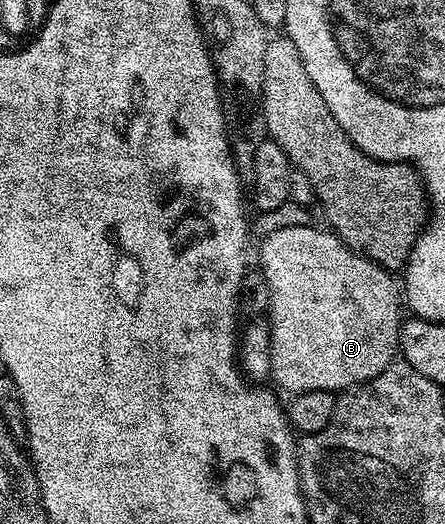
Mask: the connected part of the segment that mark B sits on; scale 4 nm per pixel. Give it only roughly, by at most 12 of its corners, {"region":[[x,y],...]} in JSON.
{"region":[[332,230],[262,240],[270,375],[338,394],[394,363],[387,269]]}

